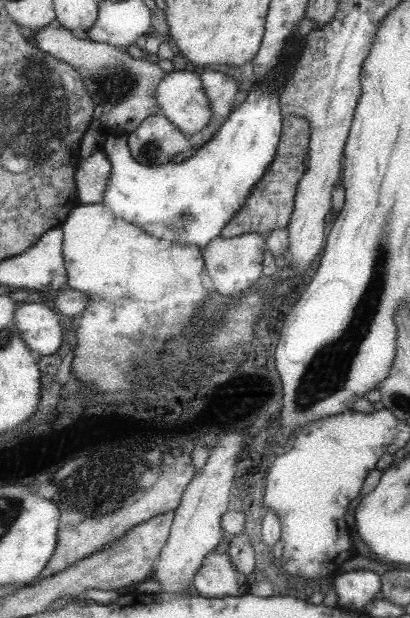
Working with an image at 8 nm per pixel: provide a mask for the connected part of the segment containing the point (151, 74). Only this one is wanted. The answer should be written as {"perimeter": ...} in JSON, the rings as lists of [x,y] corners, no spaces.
{"perimeter":[[[48,24],[44,28],[36,29],[31,36],[39,49],[66,64],[73,65],[81,73],[86,92],[99,109],[98,119],[102,128],[108,128],[110,132],[132,132],[146,117],[160,114],[154,94],[158,83],[164,79],[164,73],[158,65],[142,58],[134,59],[122,48],[92,42],[89,39],[80,40],[78,35],[68,32],[68,29],[58,24]]]}

